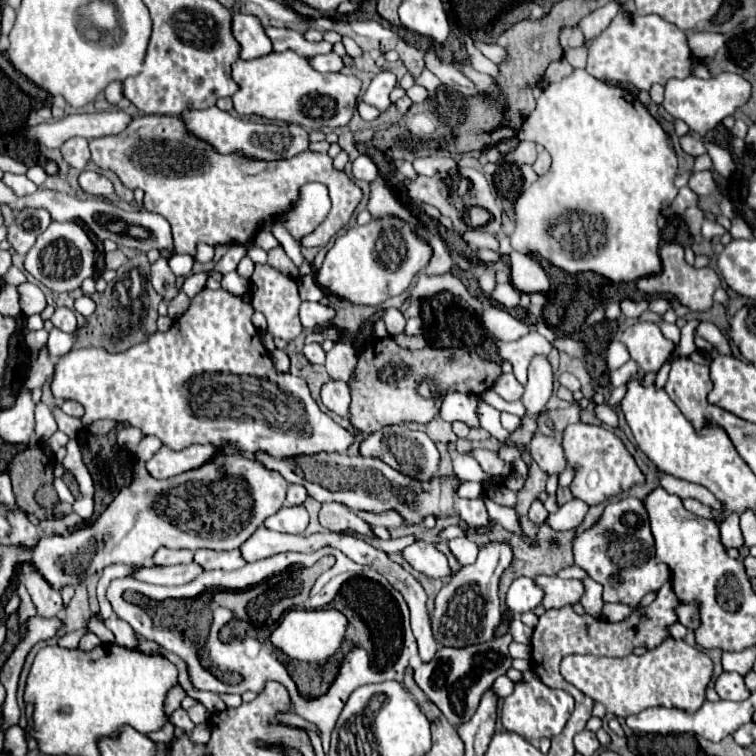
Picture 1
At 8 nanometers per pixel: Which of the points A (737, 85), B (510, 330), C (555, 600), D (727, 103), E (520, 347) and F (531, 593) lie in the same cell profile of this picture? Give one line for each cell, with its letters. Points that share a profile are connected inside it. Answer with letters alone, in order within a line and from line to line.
A D
B
C
E
F

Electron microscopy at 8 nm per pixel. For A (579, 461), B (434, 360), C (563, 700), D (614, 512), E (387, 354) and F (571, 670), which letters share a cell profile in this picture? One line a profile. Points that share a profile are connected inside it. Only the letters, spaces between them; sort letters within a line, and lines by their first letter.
A
B E
C
D
F

